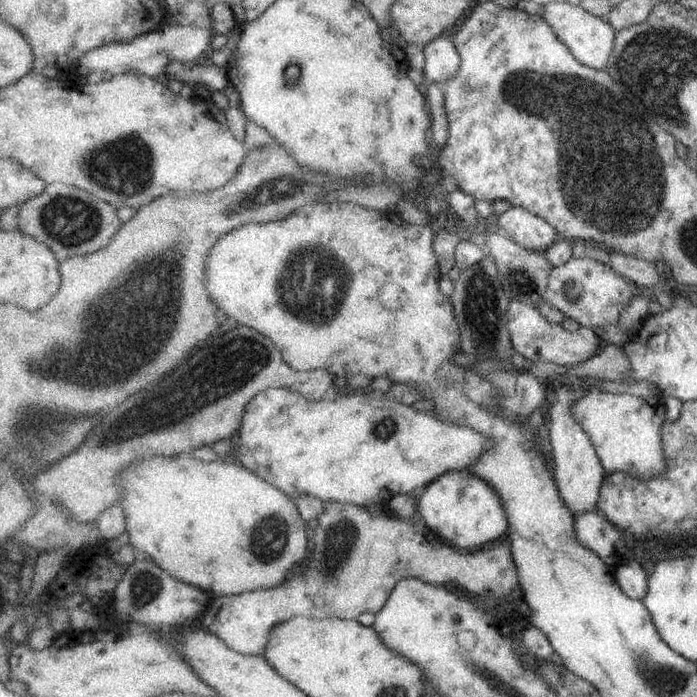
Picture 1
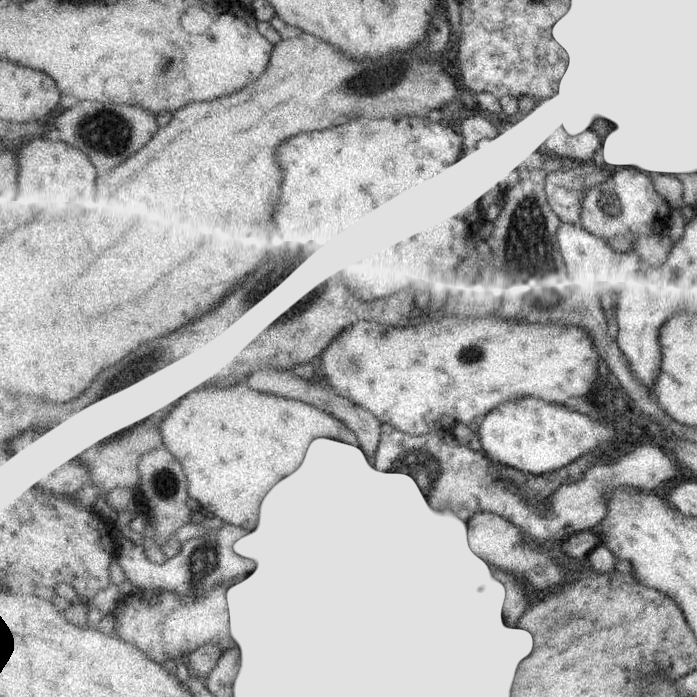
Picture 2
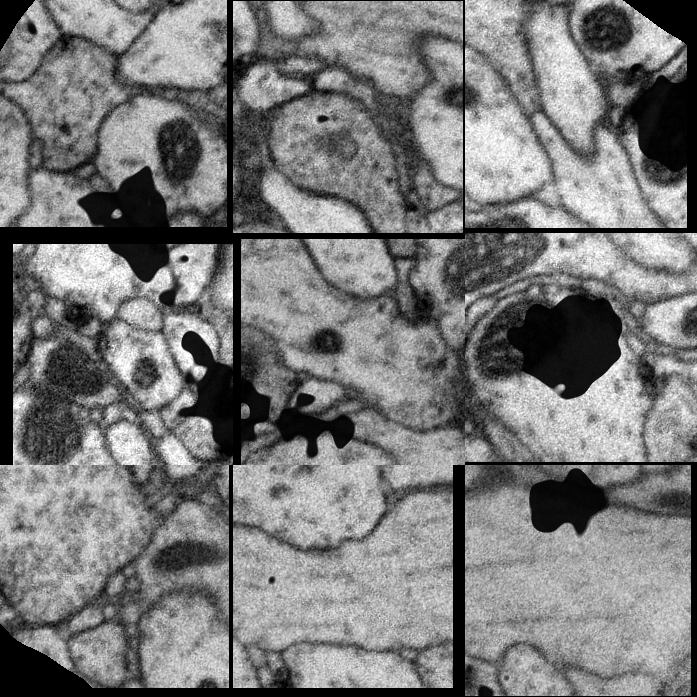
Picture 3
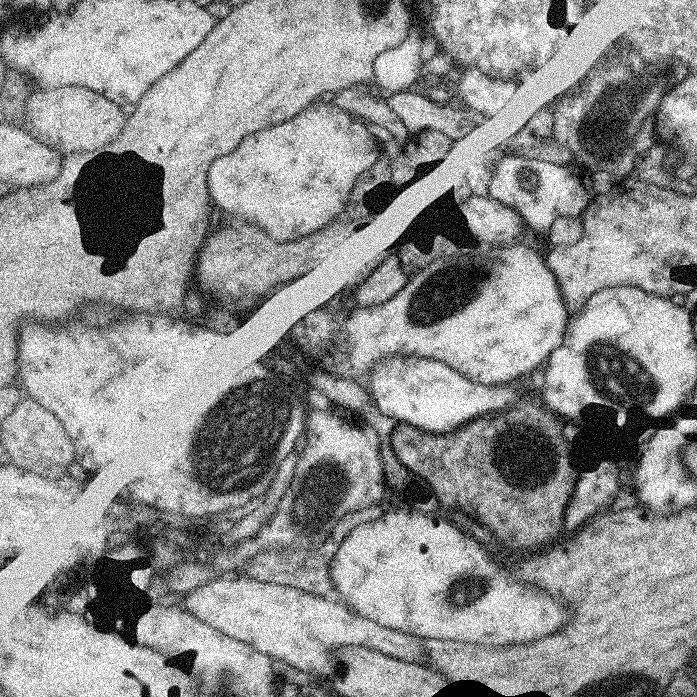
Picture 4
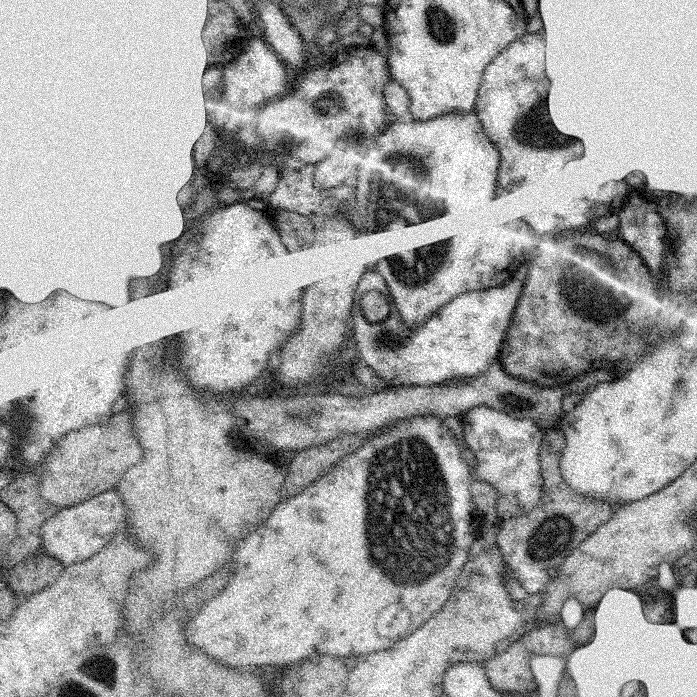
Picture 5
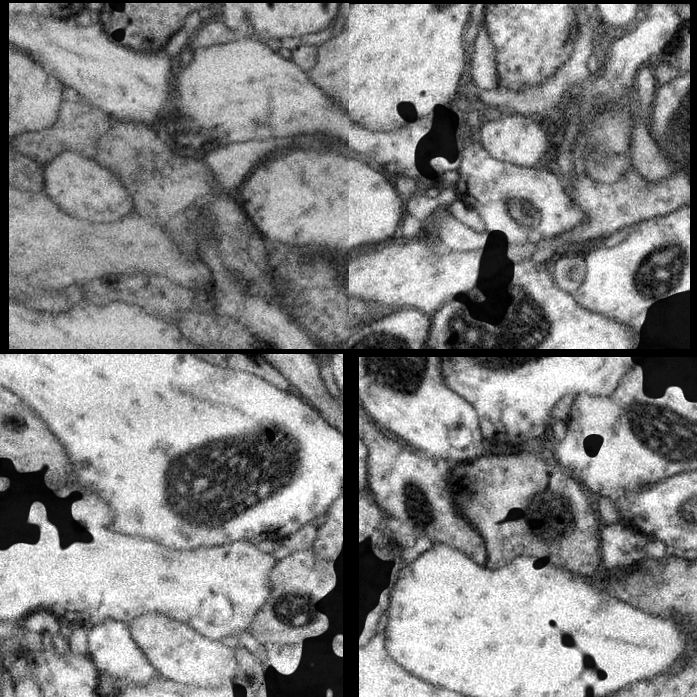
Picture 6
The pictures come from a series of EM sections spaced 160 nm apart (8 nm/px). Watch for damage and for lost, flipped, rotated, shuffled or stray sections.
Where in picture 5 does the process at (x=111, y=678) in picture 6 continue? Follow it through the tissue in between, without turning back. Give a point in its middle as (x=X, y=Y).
(x=472, y=696)

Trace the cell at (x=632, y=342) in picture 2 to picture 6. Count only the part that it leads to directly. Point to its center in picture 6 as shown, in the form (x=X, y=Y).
(x=653, y=282)

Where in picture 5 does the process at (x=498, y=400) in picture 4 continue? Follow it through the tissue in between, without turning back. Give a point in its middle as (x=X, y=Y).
(x=465, y=338)

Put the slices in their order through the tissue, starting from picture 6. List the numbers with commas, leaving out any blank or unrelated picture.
6, 5, 4, 3, 2, 1

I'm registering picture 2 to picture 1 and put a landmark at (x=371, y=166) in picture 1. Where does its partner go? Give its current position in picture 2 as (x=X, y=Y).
(x=397, y=76)

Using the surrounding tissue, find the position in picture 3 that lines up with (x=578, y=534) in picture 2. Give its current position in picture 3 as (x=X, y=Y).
(x=370, y=120)

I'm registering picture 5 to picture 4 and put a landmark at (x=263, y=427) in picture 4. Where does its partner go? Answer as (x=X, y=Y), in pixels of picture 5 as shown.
(x=416, y=489)

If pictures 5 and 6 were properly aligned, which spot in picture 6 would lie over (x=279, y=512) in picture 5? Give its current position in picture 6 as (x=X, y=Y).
(x=175, y=358)

